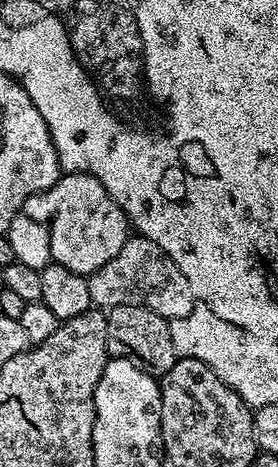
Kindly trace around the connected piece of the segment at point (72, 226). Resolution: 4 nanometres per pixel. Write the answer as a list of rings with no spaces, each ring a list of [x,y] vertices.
[[[65,173],[50,189],[25,200],[22,212],[30,216],[30,220],[48,223],[52,261],[62,264],[62,268],[70,268],[70,272],[85,276],[102,268],[106,260],[114,260],[114,256],[118,256],[122,244],[126,244],[130,236],[130,223],[122,208],[112,199],[110,192],[106,192],[106,188],[102,188],[102,184],[89,174]]]

